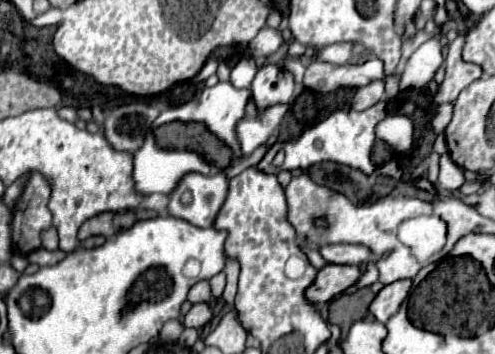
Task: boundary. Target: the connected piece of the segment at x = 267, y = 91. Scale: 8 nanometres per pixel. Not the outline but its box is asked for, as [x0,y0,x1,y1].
[252,65,294,111]

